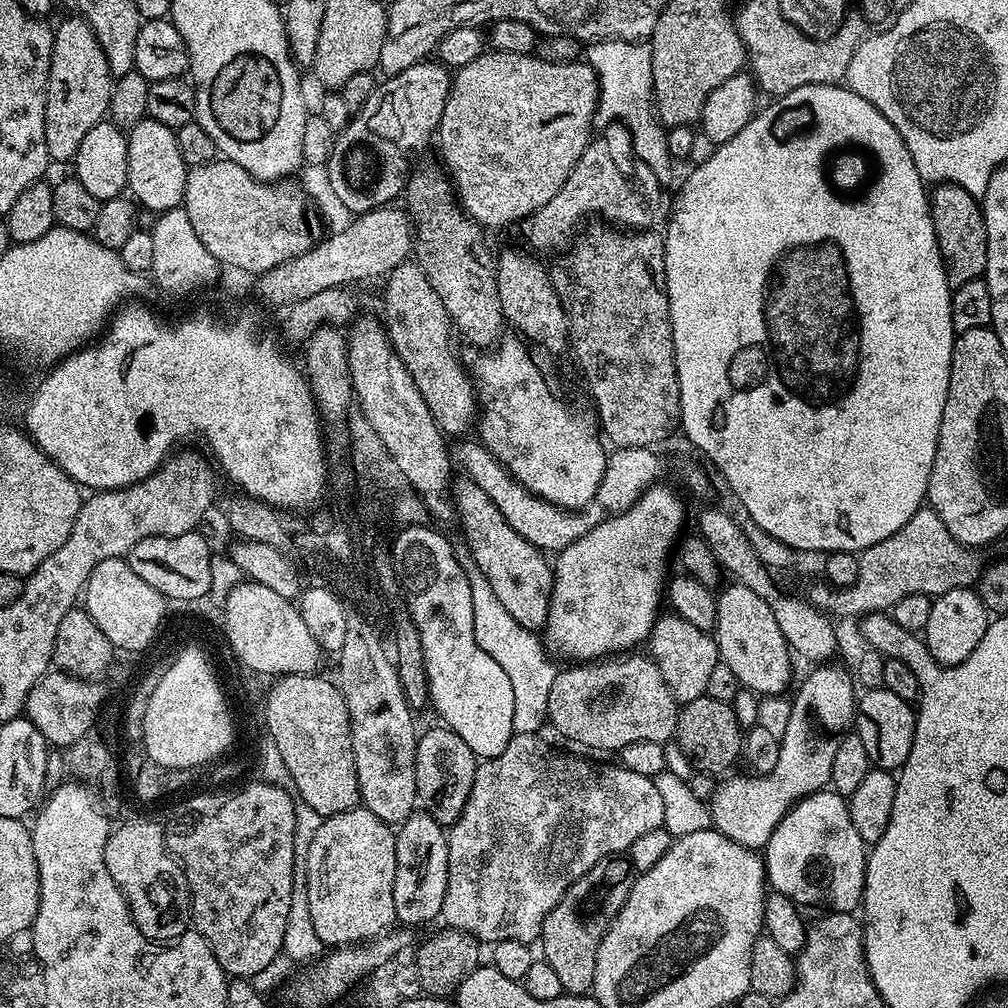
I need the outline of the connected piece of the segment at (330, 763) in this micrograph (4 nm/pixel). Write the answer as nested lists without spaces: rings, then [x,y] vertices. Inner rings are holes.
[[[293,674],[281,676],[268,692],[262,705],[262,724],[266,733],[278,745],[278,754],[286,762],[288,779],[295,795],[310,810],[318,810],[320,817],[342,814],[360,804],[358,770],[354,766],[354,746],[350,734],[350,714],[346,710],[346,698],[339,687],[321,674]]]

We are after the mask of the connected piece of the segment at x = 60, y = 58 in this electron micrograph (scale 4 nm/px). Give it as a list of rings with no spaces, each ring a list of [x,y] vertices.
[[[72,14],[69,20],[55,25],[44,115],[49,161],[75,161],[78,146],[82,146],[82,138],[86,138],[86,133],[94,130],[94,126],[108,115],[113,83],[114,77],[106,62],[106,54],[102,54],[102,46],[98,46],[92,27],[83,16]]]

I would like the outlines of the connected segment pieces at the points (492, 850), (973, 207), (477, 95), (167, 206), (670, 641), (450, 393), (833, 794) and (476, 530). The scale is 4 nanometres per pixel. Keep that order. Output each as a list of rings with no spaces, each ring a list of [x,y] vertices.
[[[522,733],[513,735],[512,741],[502,750],[500,756],[477,763],[474,774],[474,786],[470,786],[470,798],[466,798],[466,806],[458,818],[458,822],[447,829],[448,834],[448,881],[446,882],[446,898],[440,911],[443,923],[449,928],[457,928],[470,933],[481,942],[489,945],[503,940],[517,940],[526,945],[539,941],[542,922],[554,906],[566,894],[566,890],[590,866],[594,866],[602,858],[627,853],[628,848],[642,834],[650,834],[650,830],[663,827],[664,800],[655,786],[653,777],[634,774],[634,770],[612,764],[591,764],[580,756],[571,756],[568,752],[555,752],[539,735]]]
[[[937,184],[931,189],[930,203],[934,234],[938,238],[938,250],[944,260],[944,269],[949,285],[955,289],[971,280],[981,279],[986,270],[986,222],[981,201],[966,190],[962,190],[962,186],[957,184]]]
[[[485,50],[478,58],[474,58],[474,62],[466,62],[466,66],[455,69],[452,76],[452,88],[446,98],[446,110],[442,110],[438,140],[440,136],[440,156],[444,159],[445,164],[443,167],[451,179],[456,199],[460,201],[460,206],[465,214],[481,228],[491,230],[491,228],[504,228],[507,224],[516,224],[519,220],[520,223],[527,221],[533,212],[546,206],[550,202],[550,198],[554,198],[554,194],[558,194],[558,190],[562,190],[566,178],[574,170],[580,155],[584,153],[588,141],[593,139],[596,107],[599,101],[600,87],[596,71],[586,62],[559,64],[558,62],[546,62],[535,54],[523,56],[522,54],[506,54],[495,50]]]
[[[151,118],[139,120],[127,133],[128,137],[128,186],[127,191],[134,197],[135,203],[149,208],[152,214],[159,214],[179,208],[184,203],[186,178],[189,165],[185,164],[178,150],[176,133],[162,126],[162,122]]]
[[[664,614],[652,627],[652,634],[646,644],[647,647],[652,647],[650,649],[652,660],[662,672],[662,678],[665,679],[670,694],[680,706],[694,702],[694,698],[705,695],[706,686],[710,683],[710,674],[721,660],[716,638],[712,632],[698,630],[698,626],[686,622],[686,618],[681,616]]]
[[[407,260],[388,273],[382,294],[382,323],[393,350],[402,358],[418,394],[430,406],[434,422],[448,438],[460,438],[473,431],[478,420],[476,389],[472,387],[469,369],[460,361],[452,345],[454,329],[441,298],[430,286],[420,266]]]
[[[835,790],[816,792],[797,802],[778,823],[768,844],[762,849],[764,875],[772,892],[781,892],[797,906],[809,904],[819,910],[850,913],[861,907],[864,898],[868,854],[862,834],[858,834],[858,830],[854,830],[854,822],[850,822],[847,799]]]
[[[467,478],[458,480],[455,481],[450,496],[458,513],[458,520],[460,516],[464,540],[472,551],[471,563],[482,570],[495,597],[502,602],[503,609],[519,626],[531,630],[543,629],[548,622],[554,571],[550,560],[547,560],[549,557],[506,522],[501,511],[480,486]]]

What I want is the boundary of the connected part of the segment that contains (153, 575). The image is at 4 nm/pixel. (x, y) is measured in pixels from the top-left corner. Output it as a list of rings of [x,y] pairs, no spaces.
[[[199,531],[178,534],[177,536],[151,536],[142,538],[129,550],[128,565],[142,582],[154,586],[169,601],[200,600],[211,593],[210,564],[214,555],[213,549],[208,549],[206,541],[200,537]]]

